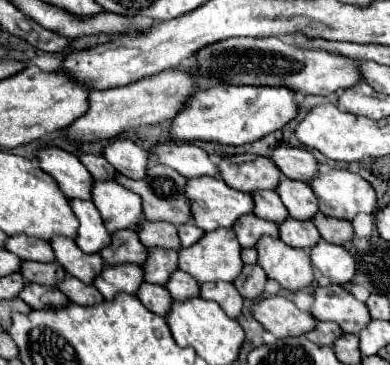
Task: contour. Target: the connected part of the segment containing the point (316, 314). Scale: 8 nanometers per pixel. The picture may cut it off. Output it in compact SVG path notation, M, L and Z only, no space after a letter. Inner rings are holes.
M329 284L329 286L317 286L315 292L315 304L311 308L311 314L315 320L331 320L341 326L343 332L359 334L363 326L371 320L367 314L367 306L353 298L343 286Z

